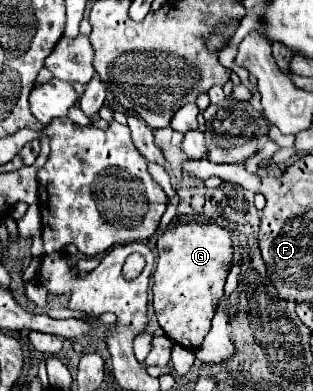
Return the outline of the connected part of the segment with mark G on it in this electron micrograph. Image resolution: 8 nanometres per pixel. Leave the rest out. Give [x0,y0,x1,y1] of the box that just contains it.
[153,224,231,348]

